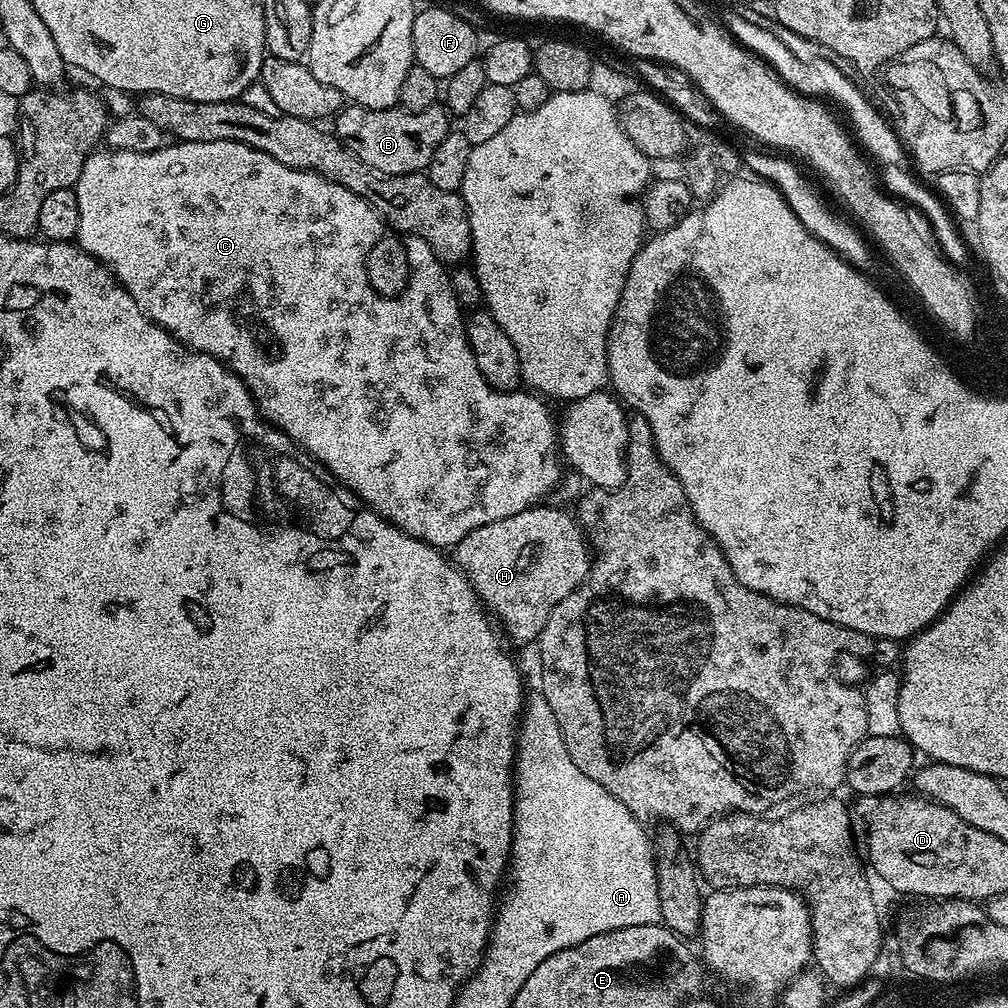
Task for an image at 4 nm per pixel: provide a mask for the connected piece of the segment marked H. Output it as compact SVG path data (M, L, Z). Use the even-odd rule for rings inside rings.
M533 506L518 514L510 514L510 518L498 518L498 522L478 526L478 530L470 530L470 534L466 534L454 549L454 563L471 582L480 603L495 617L499 627L505 628L507 639L517 640L520 644L539 641L546 618L550 618L550 610L554 610L566 594L587 581L594 559L579 519L560 508L544 507Z

